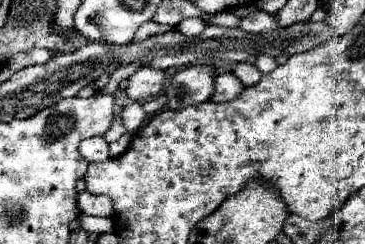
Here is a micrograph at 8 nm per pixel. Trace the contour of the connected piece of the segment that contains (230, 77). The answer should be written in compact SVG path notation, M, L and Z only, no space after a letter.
M220 74L216 76L216 94L214 94L214 102L230 102L234 100L246 86L234 76L234 74Z

